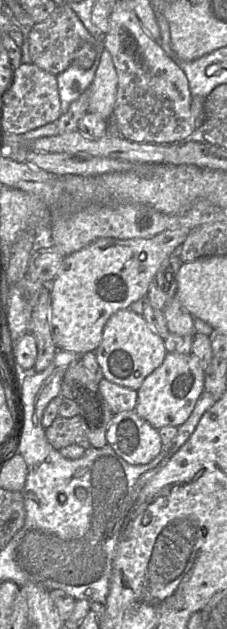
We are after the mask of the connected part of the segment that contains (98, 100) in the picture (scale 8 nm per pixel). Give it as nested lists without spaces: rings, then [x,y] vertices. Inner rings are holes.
[[[103,49],[100,61],[89,86],[88,111],[107,119],[113,114],[117,95],[117,73],[107,49]]]

